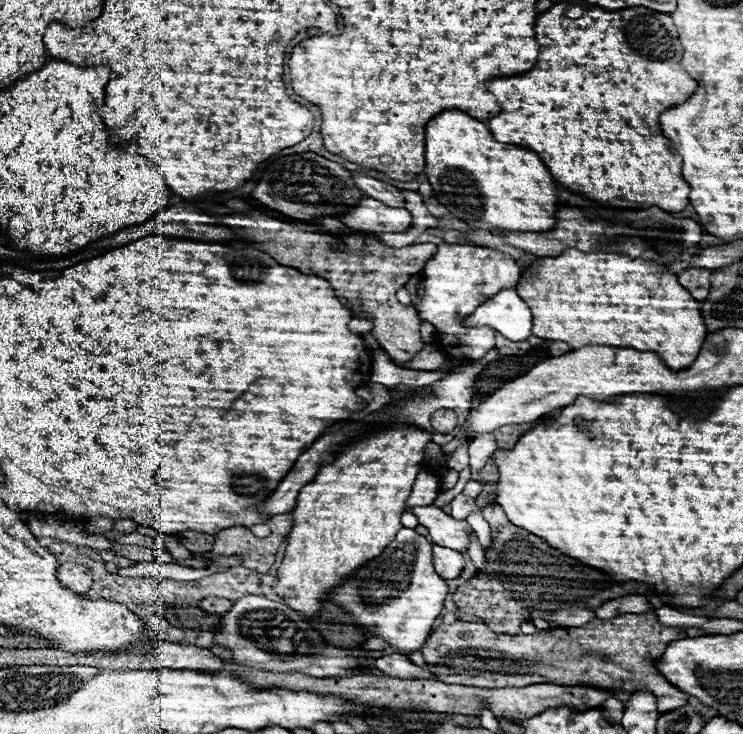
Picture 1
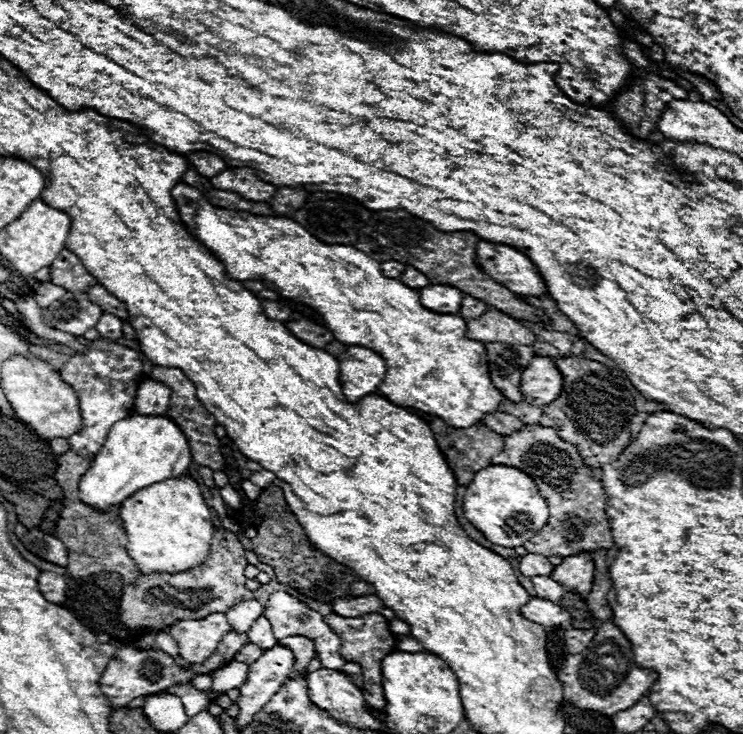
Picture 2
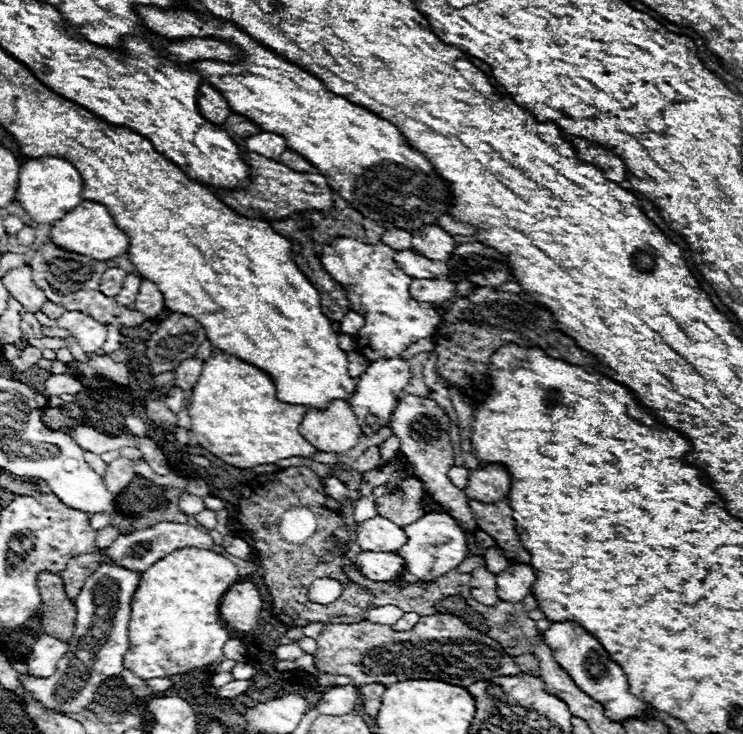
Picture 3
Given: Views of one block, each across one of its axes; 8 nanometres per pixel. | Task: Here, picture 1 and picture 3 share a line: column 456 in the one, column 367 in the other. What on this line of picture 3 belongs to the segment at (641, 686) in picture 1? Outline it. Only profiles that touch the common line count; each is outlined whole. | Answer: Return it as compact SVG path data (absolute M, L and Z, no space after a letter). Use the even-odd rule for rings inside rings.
M434 614L434 616L420 616L420 622L406 632L396 632L390 626L372 624L372 622L358 622L358 624L326 624L324 632L320 634L318 642L318 656L314 660L316 668L322 672L336 672L342 676L350 676L356 686L362 684L396 684L402 680L442 680L448 684L456 684L468 688L478 680L492 680L496 676L516 676L520 674L518 664L502 650L502 646L492 640L490 636L468 628L458 616L452 614Z

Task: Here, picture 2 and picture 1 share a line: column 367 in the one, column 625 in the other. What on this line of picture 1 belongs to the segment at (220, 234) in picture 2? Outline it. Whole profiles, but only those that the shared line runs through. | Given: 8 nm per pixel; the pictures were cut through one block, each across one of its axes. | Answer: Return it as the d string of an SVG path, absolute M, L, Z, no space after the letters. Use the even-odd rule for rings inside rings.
M568 248L554 258L538 258L524 268L516 292L532 310L532 334L544 340L568 342L574 350L587 345L636 348L640 352L654 350L660 352L666 366L672 370L684 370L696 360L708 334L704 320L700 320L700 302L678 284L674 272L654 260L632 260L624 254L606 252L584 254L576 248Z

